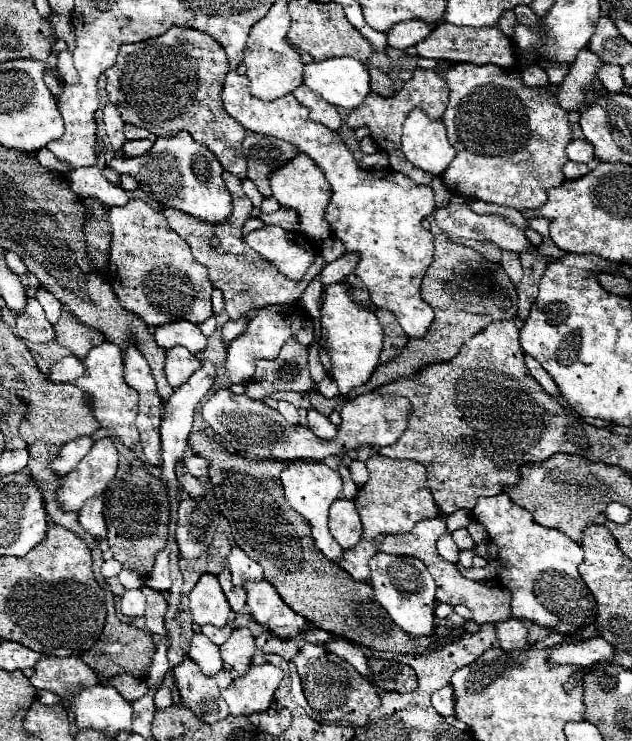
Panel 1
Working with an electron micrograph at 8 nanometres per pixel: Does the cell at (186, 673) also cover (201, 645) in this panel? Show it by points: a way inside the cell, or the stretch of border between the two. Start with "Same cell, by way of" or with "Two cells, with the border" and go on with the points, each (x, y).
Two cells, with the border (187, 656), (194, 660), (194, 663), (198, 665), (204, 675), (214, 676), (224, 669)

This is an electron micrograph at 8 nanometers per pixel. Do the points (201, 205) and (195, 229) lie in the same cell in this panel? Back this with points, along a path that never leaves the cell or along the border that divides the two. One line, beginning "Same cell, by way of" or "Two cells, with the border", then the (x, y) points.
Two cells, with the border (172, 209), (182, 211), (186, 215), (207, 221), (212, 225), (221, 225), (226, 221)

